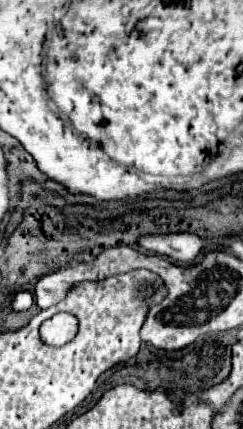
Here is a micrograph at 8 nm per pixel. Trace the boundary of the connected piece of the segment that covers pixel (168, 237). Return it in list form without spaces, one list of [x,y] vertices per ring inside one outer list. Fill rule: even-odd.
[[[172,232],[172,234],[148,234],[138,238],[138,246],[154,252],[168,256],[178,262],[188,262],[192,264],[202,248],[200,236],[192,232]]]

